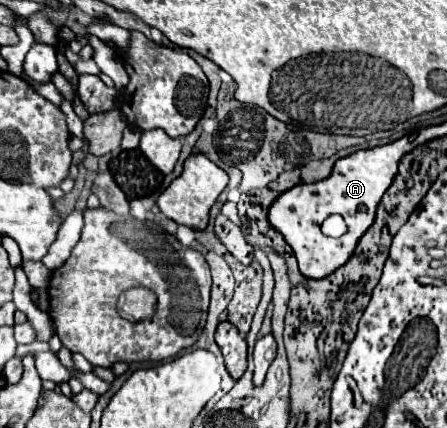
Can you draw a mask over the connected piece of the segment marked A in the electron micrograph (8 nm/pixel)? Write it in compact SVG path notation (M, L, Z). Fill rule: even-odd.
M403 137L403 139L383 145L383 147L357 151L349 157L339 159L335 163L335 169L329 179L309 183L309 185L307 183L295 185L293 189L285 191L275 201L275 205L271 205L269 221L275 229L279 229L279 233L285 237L285 241L291 245L291 249L299 261L299 271L305 277L323 279L323 277L331 275L335 269L343 267L351 259L359 239L365 235L365 231L375 221L377 205L379 205L381 197L385 195L385 191L389 189L389 185L393 183L393 179L397 175L399 161L403 159L403 155L407 151L413 151L415 147L417 147L417 143ZM331 213L339 213L345 219L349 231L343 237L333 239L333 237L325 237L321 233L319 227L325 221L325 217Z

